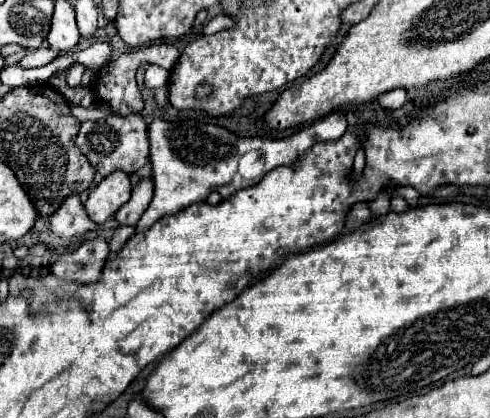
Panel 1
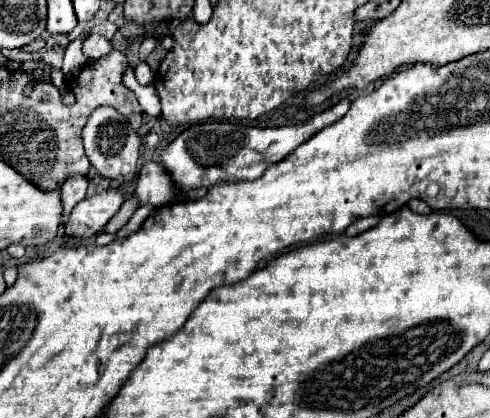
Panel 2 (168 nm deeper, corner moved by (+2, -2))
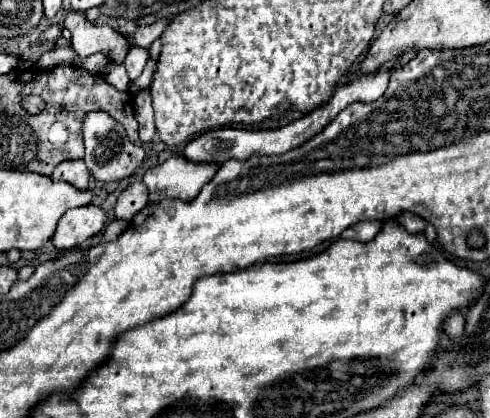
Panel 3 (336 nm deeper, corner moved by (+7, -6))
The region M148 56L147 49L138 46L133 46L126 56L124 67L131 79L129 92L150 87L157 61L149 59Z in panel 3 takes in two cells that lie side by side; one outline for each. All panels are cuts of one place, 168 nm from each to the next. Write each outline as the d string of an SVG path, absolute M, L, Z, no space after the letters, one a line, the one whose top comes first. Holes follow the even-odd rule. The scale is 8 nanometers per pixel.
M133 46L124 60L124 67L131 81L135 81L142 74L146 66L149 54L146 48Z
M149 59L147 61L146 66L144 66L144 70L142 70L142 74L138 79L135 79L135 81L131 81L129 86L129 92L136 92L137 90L143 90L144 88L149 88L152 80L153 75L155 72L155 67L157 61Z

